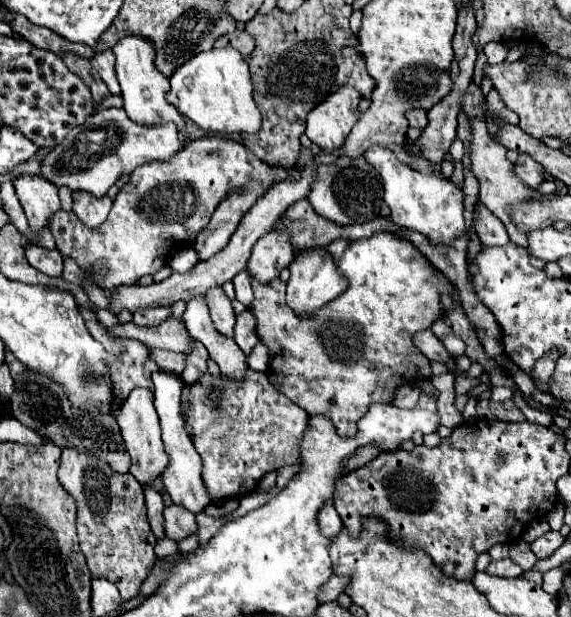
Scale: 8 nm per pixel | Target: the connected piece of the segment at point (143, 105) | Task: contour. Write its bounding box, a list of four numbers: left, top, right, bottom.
[113,37,185,143]

